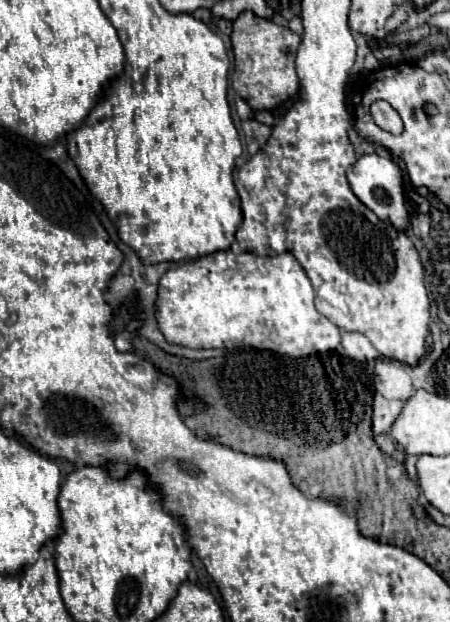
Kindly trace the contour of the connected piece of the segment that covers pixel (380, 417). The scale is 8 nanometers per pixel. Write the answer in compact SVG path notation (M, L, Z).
M376 394L372 404L372 436L388 434L402 406L404 406L402 400L386 400L382 398L382 394Z

